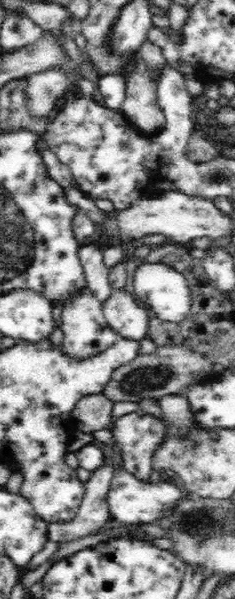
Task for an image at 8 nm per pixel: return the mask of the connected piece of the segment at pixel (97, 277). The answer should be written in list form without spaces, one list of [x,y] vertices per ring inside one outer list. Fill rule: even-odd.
[[[87,242],[80,245],[78,256],[87,285],[104,301],[109,296],[111,286],[108,279],[110,268],[103,263],[103,252],[99,247]]]

